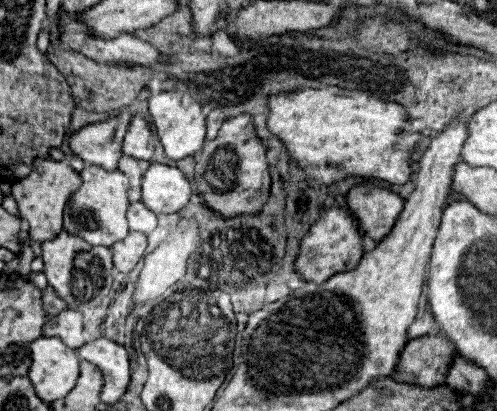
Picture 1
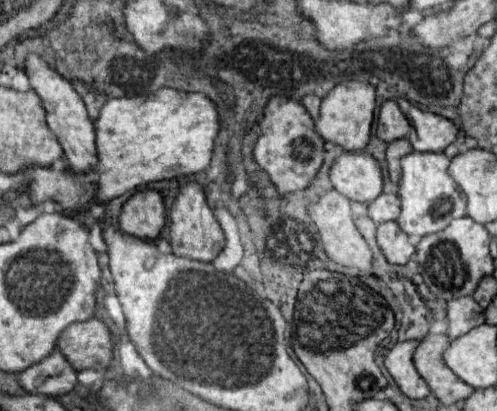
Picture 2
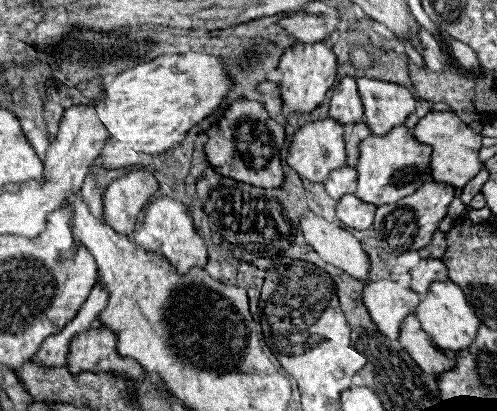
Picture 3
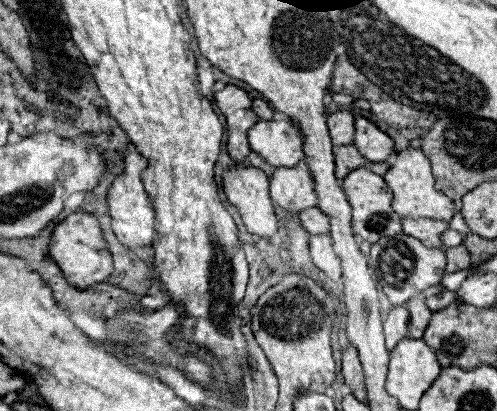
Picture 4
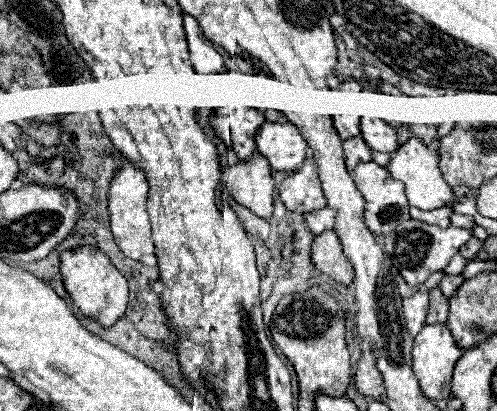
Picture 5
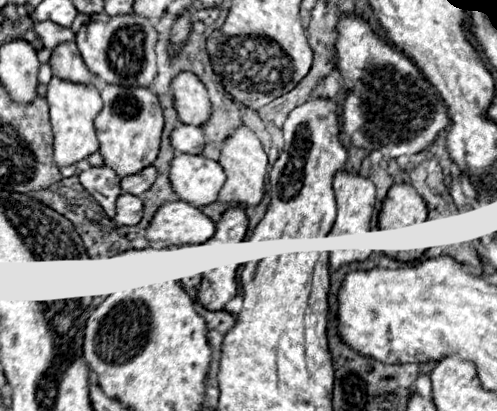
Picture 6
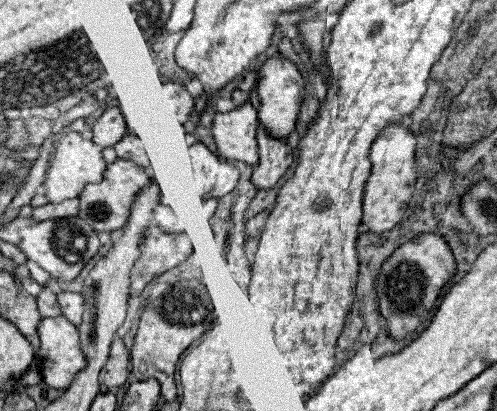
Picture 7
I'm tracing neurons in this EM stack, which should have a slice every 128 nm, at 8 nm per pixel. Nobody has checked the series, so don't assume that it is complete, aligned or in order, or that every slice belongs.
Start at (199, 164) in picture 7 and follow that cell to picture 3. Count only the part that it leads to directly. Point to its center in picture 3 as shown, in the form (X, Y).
(318, 149)

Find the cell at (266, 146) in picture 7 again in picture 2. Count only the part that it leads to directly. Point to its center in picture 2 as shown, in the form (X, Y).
(342, 239)

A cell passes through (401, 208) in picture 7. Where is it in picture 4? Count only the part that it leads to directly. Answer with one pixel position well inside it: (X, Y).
(133, 216)

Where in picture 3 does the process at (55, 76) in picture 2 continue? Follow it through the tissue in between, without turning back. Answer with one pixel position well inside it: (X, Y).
(197, 333)

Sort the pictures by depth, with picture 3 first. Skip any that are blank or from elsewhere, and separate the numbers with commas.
3, 1, 2, 6, 4, 5, 7

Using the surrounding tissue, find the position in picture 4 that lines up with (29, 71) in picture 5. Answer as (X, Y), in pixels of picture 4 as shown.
(21, 55)

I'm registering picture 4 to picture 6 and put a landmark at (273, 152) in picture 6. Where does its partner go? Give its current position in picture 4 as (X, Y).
(245, 241)

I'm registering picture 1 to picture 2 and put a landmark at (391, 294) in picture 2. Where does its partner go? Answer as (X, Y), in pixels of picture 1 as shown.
(140, 309)

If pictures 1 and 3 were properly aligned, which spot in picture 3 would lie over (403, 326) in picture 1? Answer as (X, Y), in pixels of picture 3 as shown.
(103, 323)

